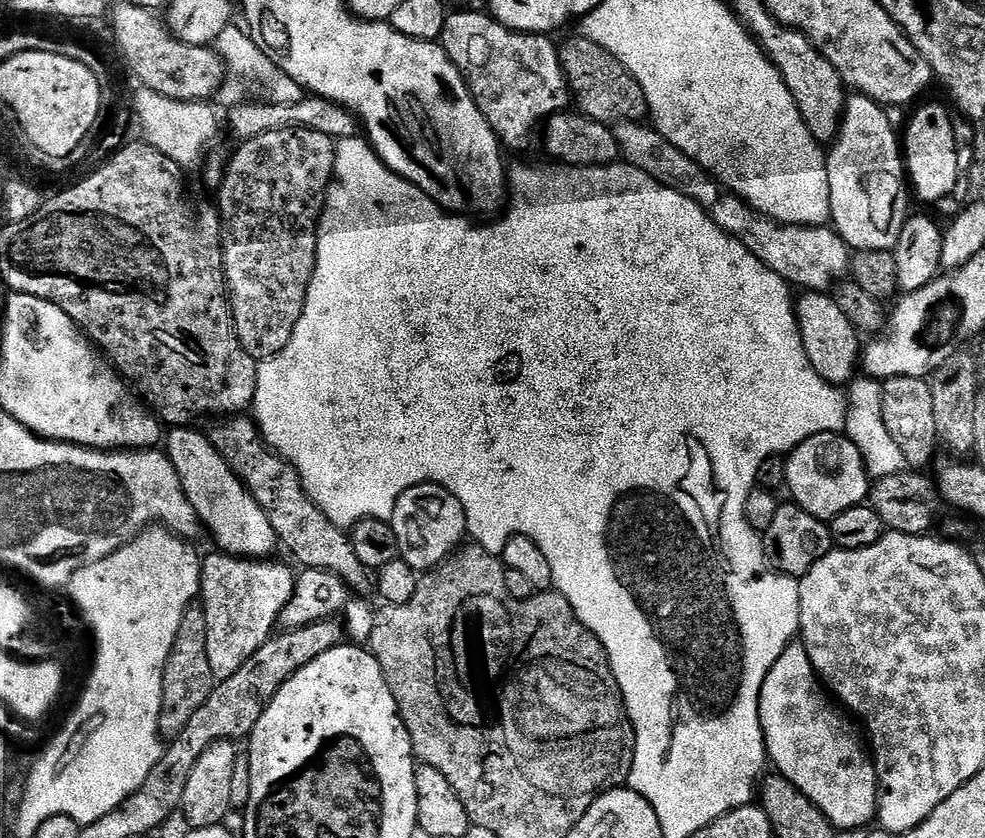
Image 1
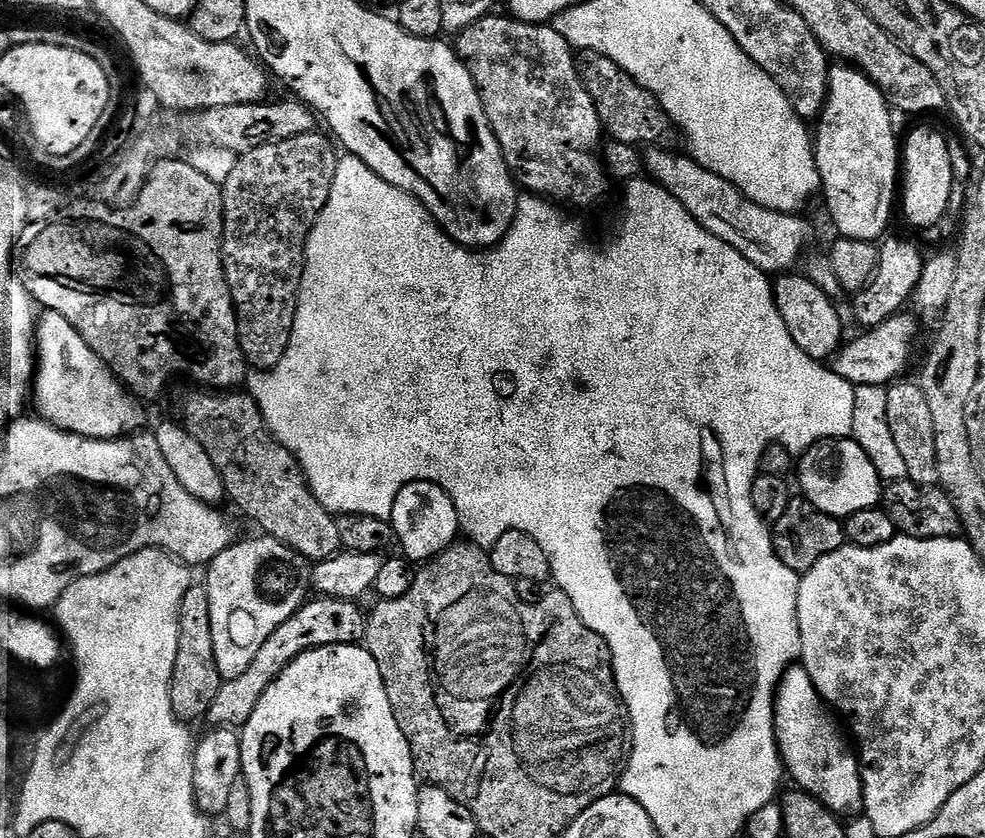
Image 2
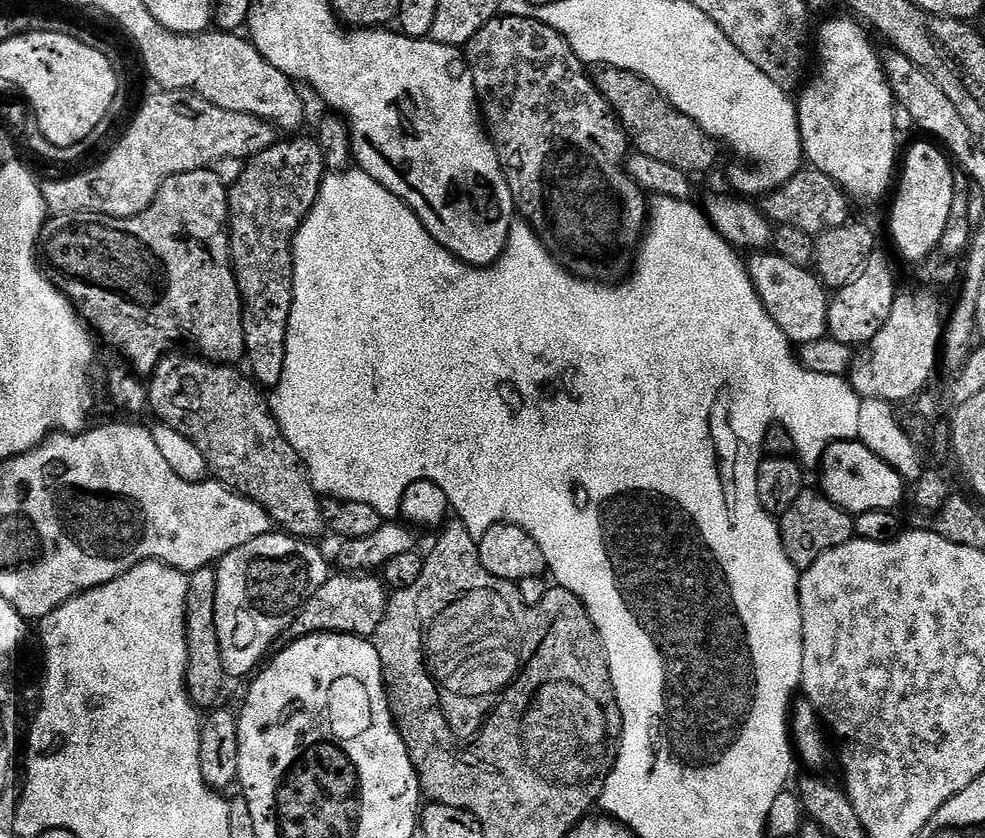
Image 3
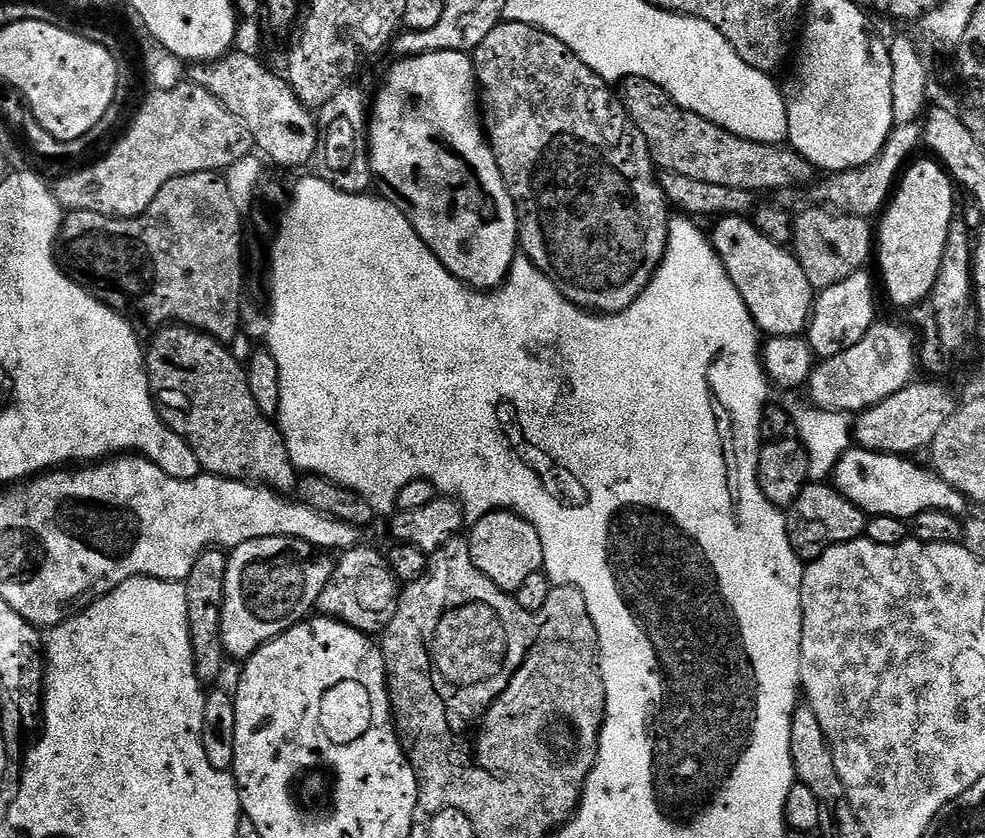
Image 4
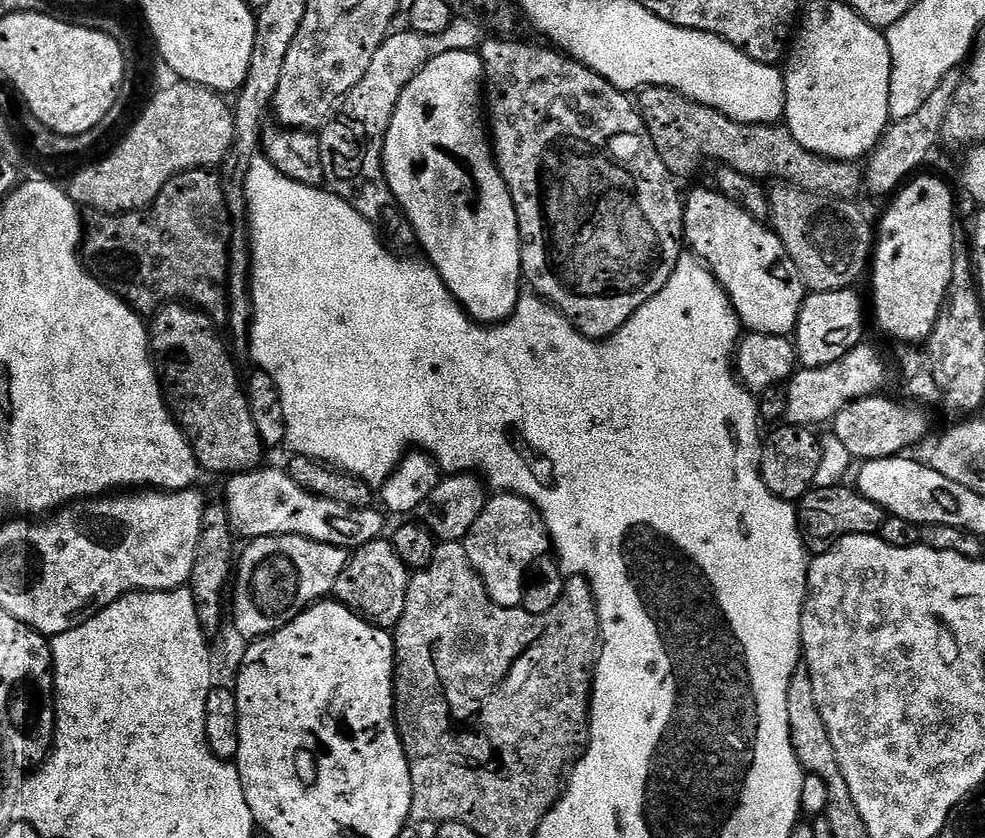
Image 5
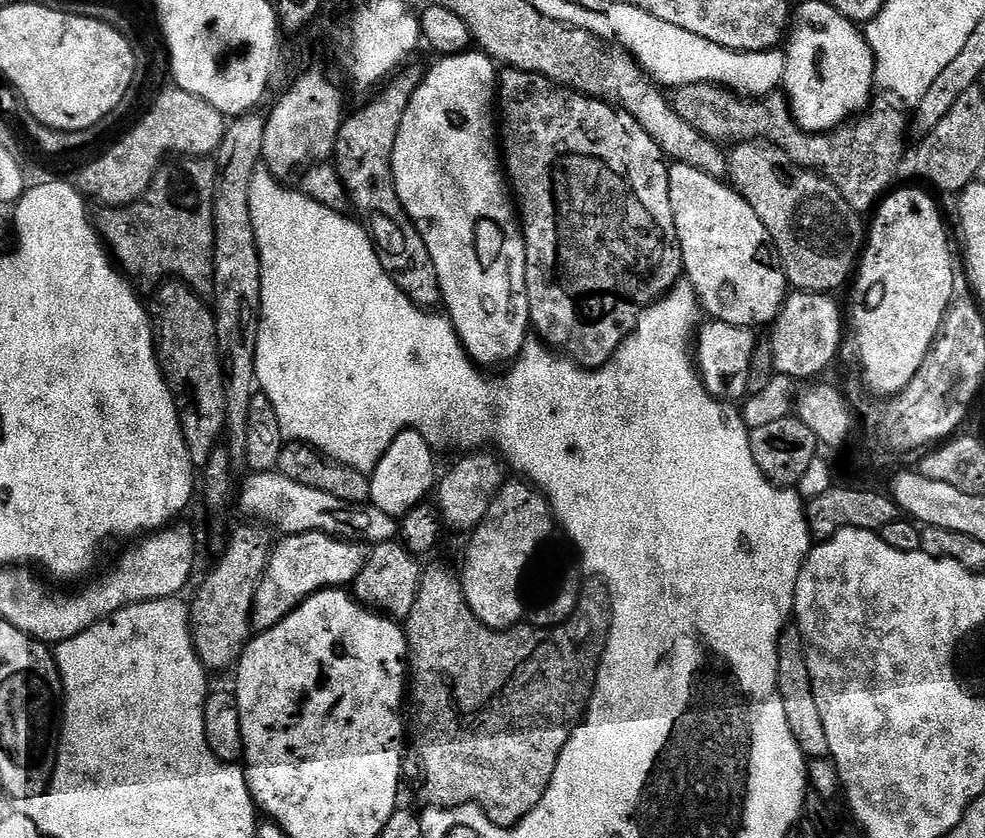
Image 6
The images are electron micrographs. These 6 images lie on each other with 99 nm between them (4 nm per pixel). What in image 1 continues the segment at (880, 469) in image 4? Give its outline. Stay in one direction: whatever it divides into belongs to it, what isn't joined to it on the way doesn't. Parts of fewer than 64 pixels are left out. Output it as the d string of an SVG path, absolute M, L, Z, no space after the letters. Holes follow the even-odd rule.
M827 432L806 438L806 442L787 453L784 483L792 495L791 503L806 510L806 514L814 514L814 518L830 522L842 510L867 501L870 477L854 442L839 432Z

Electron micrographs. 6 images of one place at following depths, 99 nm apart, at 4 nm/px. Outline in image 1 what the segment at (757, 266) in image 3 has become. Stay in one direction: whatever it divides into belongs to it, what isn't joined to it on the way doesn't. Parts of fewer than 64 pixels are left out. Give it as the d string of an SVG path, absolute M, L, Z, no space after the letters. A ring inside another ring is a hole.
M804 292L801 297L795 301L796 321L810 366L814 366L828 384L847 385L857 375L862 360L861 333L846 319L846 314L842 314L838 302L828 292Z

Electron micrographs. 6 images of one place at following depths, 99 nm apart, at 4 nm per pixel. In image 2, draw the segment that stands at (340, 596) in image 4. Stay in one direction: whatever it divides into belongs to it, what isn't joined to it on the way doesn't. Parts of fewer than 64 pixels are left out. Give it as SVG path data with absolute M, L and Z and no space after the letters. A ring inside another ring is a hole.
M320 596L305 602L289 620L278 626L278 630L274 630L274 634L270 634L270 638L266 638L266 642L262 642L262 650L254 654L254 662L250 662L246 674L221 683L218 698L214 698L208 711L207 723L210 722L212 726L244 725L250 714L254 714L254 706L258 706L262 694L275 682L278 674L282 674L282 670L294 662L294 658L331 644L360 644L368 628L366 612L360 606L357 601L333 596Z

